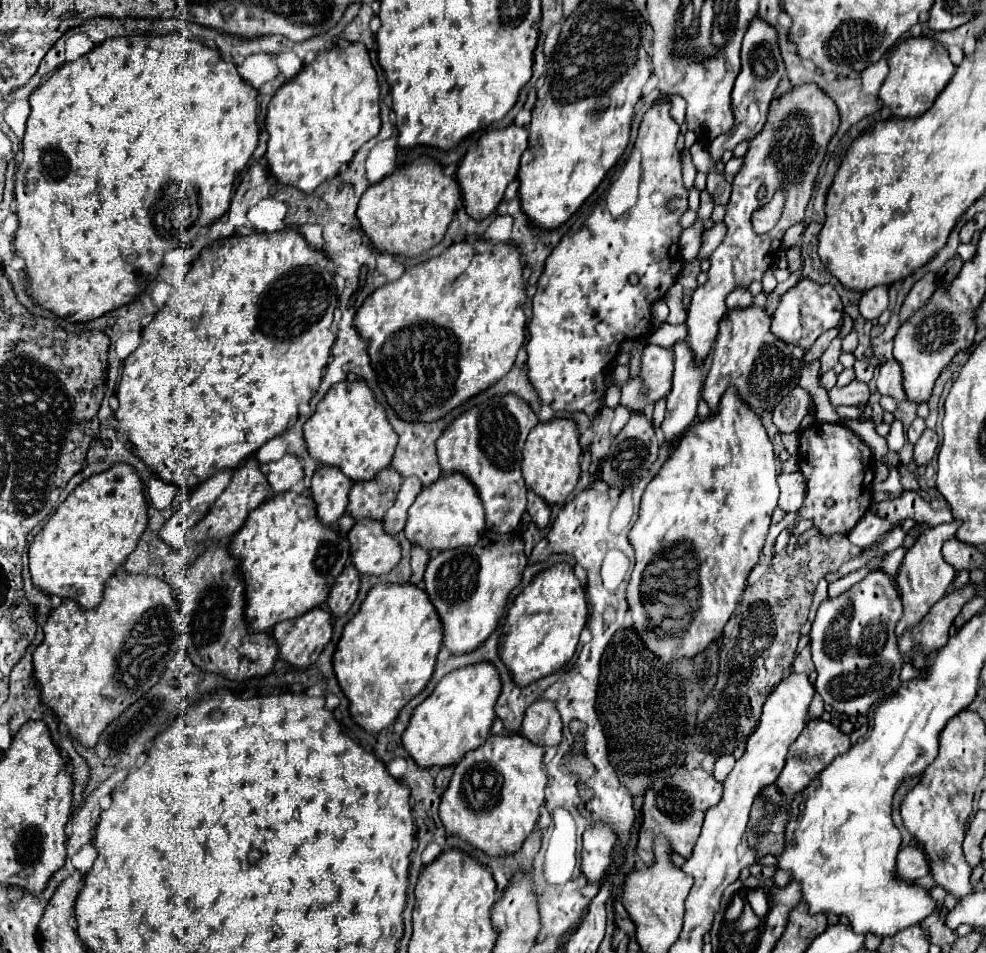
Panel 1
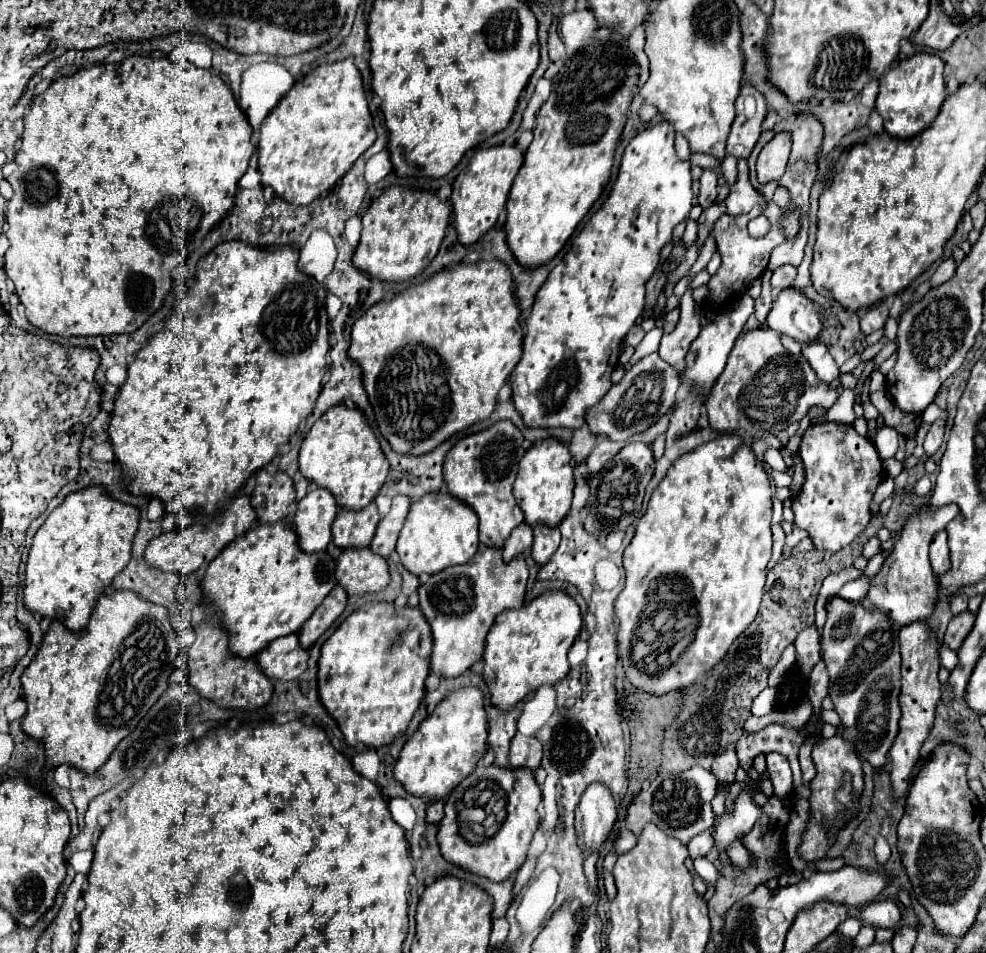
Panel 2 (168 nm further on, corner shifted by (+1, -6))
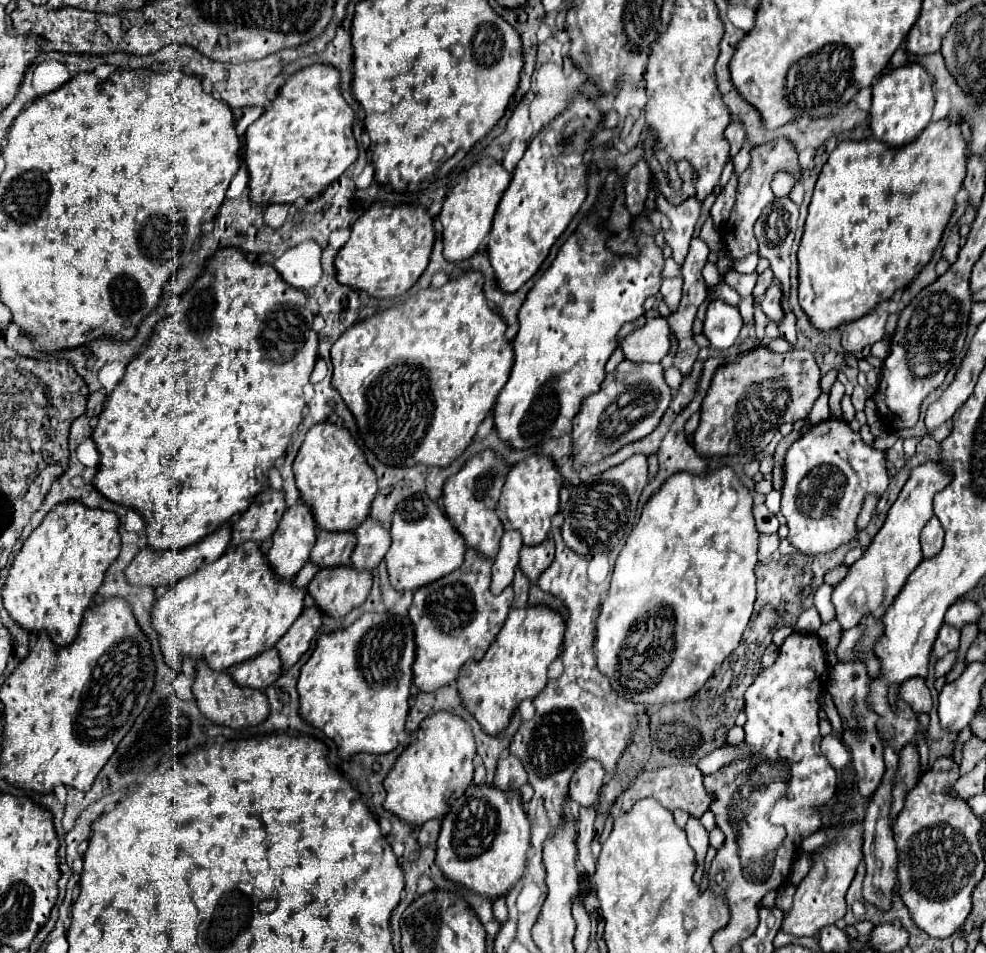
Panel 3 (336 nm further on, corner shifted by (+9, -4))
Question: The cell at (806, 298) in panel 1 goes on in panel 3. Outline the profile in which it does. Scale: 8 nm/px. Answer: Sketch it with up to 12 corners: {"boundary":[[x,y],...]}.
{"boundary":[[781,285],[767,289],[761,309],[775,323],[783,317]]}

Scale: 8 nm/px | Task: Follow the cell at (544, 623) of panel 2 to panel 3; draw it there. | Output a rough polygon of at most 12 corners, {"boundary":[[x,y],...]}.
{"boundary":[[511,609],[481,661],[457,677],[485,733],[547,685],[565,621]]}

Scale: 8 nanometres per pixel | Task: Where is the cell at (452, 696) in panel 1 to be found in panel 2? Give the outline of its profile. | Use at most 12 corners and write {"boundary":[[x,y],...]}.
{"boundary":[[477,687],[451,691],[403,745],[393,775],[443,799],[485,751]]}

